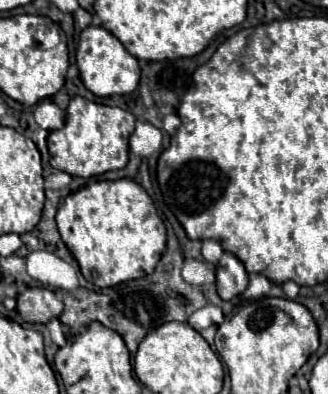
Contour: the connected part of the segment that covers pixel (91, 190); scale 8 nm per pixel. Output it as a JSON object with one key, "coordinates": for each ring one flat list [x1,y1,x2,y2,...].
{"coordinates":[[129,178,97,180,97,182,85,184,77,192,71,192,61,202,55,220,57,220,57,228,59,228,59,234,65,242,65,246,69,248,69,252,75,256,75,260,79,264,81,274,85,276,87,282,91,282,99,288,115,286,115,284,151,274,161,258,161,252,165,250,165,240,167,240,165,224,159,218,149,194,135,180,129,180]]}

